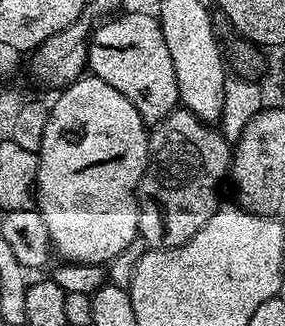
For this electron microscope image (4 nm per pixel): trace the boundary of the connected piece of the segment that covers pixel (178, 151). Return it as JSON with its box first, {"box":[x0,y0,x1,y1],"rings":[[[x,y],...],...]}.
{"box":[139,108,232,250],"rings":[[[177,108],[150,131],[147,172],[139,182],[139,238],[152,250],[177,248],[213,216],[220,205],[219,189],[231,169],[232,143],[214,125],[202,122],[193,112]]]}

